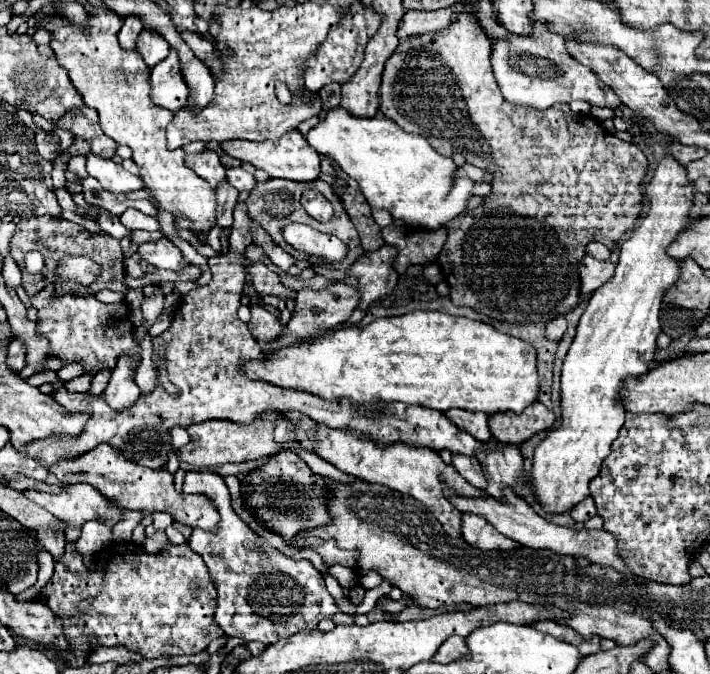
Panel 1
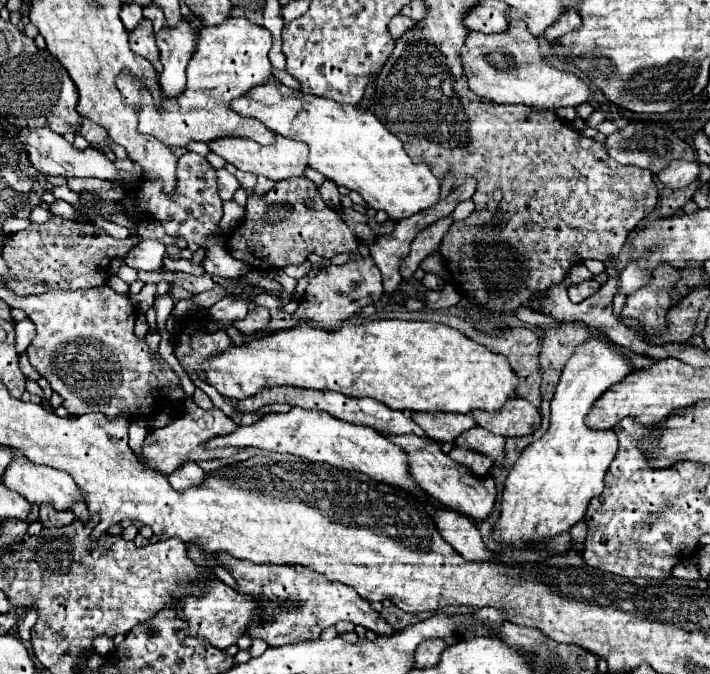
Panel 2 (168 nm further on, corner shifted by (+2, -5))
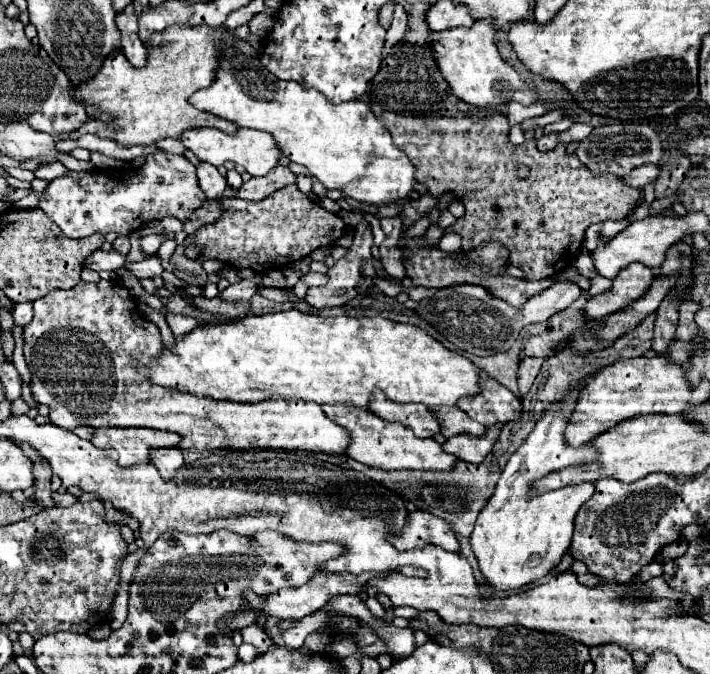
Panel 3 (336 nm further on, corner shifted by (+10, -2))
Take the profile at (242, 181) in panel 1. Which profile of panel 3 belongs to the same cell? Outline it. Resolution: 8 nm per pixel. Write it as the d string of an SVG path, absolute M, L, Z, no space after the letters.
M200 163L196 167L196 177L200 189L206 193L208 199L222 199L222 193L226 189L226 179L218 173L216 167L212 167L210 163Z

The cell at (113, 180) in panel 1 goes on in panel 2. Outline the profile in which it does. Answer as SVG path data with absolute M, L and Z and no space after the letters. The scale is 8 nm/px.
M24 128L20 130L20 140L28 150L32 166L40 170L46 176L84 176L84 178L100 178L108 182L120 182L118 168L96 148L86 148L86 150L76 150L70 142L66 142L60 134L48 130L48 128Z

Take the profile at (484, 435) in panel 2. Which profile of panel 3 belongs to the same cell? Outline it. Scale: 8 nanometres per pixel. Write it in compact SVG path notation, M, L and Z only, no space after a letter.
M452 405L452 407L434 407L430 411L438 419L442 435L446 439L452 437L452 435L460 435L460 433L484 435L484 431L486 431L480 423L476 423L474 419L470 419L468 415L464 415L464 411L460 407L456 407L456 405Z

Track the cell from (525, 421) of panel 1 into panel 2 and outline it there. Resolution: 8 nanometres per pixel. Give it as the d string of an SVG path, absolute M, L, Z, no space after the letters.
M510 398L504 404L504 410L496 412L484 412L474 410L472 418L478 422L478 426L490 430L492 434L500 434L504 438L514 436L526 436L532 434L540 426L540 412L524 398Z

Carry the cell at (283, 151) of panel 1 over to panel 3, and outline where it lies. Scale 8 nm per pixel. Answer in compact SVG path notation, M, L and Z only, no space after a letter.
M238 127L236 135L226 135L216 129L190 129L190 131L184 131L184 135L180 135L178 139L200 161L210 163L214 167L220 167L226 161L232 161L236 165L242 165L250 175L266 175L270 169L276 167L276 161L280 155L280 149L278 149L274 137L268 135L266 131L256 131L256 129Z

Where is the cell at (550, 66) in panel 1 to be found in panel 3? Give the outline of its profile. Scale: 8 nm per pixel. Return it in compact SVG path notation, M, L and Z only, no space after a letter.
M490 19L474 21L472 27L454 27L440 33L432 33L428 37L428 43L432 43L432 55L436 57L436 63L440 67L440 73L448 81L452 93L470 105L486 107L486 105L500 105L500 103L512 103L518 101L522 105L532 105L538 101L538 95L518 79L518 73L514 67L510 67L498 53L498 47L494 43L494 27Z

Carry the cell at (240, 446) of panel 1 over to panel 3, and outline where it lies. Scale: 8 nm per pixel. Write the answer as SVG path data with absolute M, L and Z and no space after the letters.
M96 429L90 439L98 449L108 449L118 453L116 463L120 467L130 467L134 463L148 463L150 451L160 447L176 447L180 441L178 433L160 429Z

